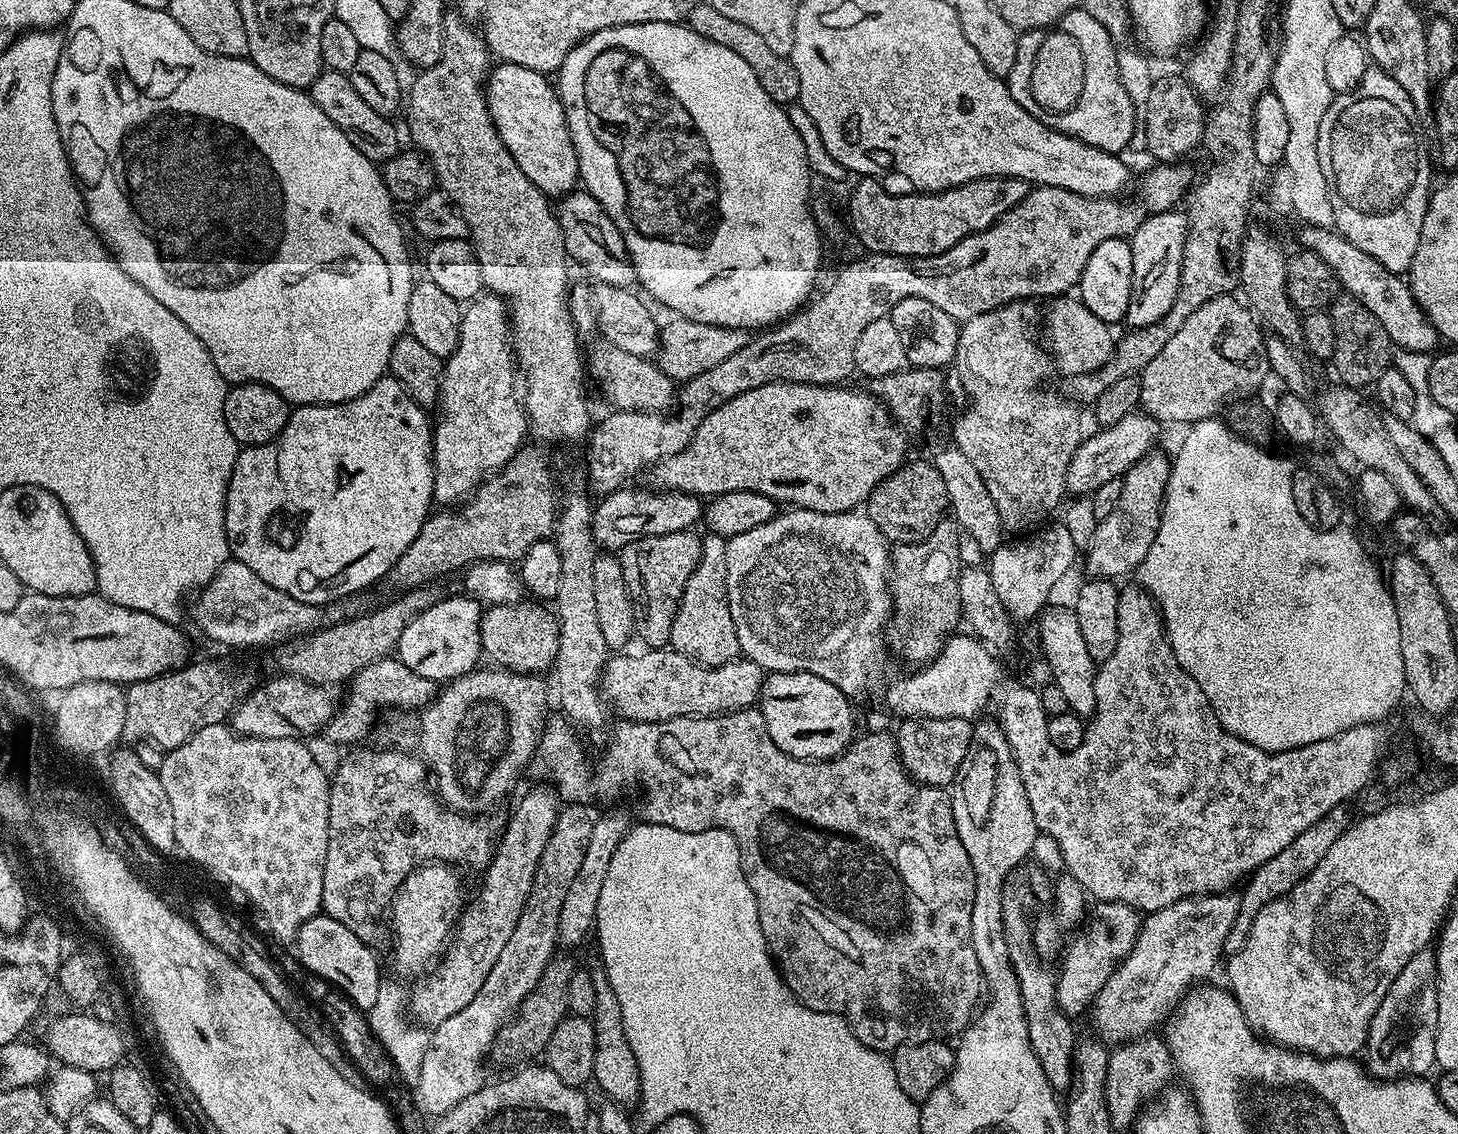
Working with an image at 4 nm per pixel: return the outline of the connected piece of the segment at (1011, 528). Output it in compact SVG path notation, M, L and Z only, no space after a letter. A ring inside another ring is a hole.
M1017 302L1015 304L1004 304L1000 308L990 310L986 314L978 314L974 318L963 321L960 324L960 337L958 338L958 350L954 361L954 369L956 368L956 376L960 379L960 384L964 387L964 392L968 395L968 405L964 408L964 413L957 418L952 424L952 436L955 447L962 450L962 454L966 454L966 458L970 458L970 462L974 462L978 474L982 474L982 482L986 482L986 490L990 490L990 498L994 498L994 506L998 506L998 514L1000 520L1004 523L1005 529L1012 534L1024 534L1029 530L1035 529L1037 526L1043 525L1049 519L1048 515L1061 507L1062 501L1065 499L1066 493L1066 470L1070 466L1070 458L1074 458L1076 447L1080 445L1082 439L1082 431L1080 432L1080 416L1077 405L1073 401L1060 396L1056 392L1044 392L1044 379L1051 372L1054 372L1054 364L1050 359L1049 353L1042 347L1041 341L1031 336L1028 331L1032 327L1037 327L1038 312L1036 316L1035 303Z

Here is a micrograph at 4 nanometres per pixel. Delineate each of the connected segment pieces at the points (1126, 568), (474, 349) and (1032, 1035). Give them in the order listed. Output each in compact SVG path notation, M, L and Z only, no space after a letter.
M1160 450L1147 452L1141 460L1134 462L1134 466L1130 466L1122 478L1124 485L1118 506L1110 510L1105 520L1097 523L1094 538L1086 550L1089 577L1115 581L1116 576L1135 573L1139 569L1142 558L1146 558L1146 550L1154 546L1154 534L1158 534L1169 467L1169 457L1164 457Z
M481 294L471 301L463 309L461 318L460 333L457 338L457 348L453 350L452 355L443 361L442 375L440 378L440 399L438 401L438 413L440 417L435 417L434 427L432 429L432 468L436 472L434 474L434 490L432 495L435 503L440 506L456 506L461 502L467 501L472 493L488 479L494 472L499 472L501 468L506 466L506 462L510 462L510 458L514 458L514 454L525 447L526 441L529 439L528 418L522 407L521 401L518 399L518 372L514 367L514 353L510 347L510 325L508 323L508 306L505 304L501 296L491 294Z
M1040 872L1028 876L1028 884L1020 884L1016 889L1005 891L1002 902L1002 922L1006 932L1006 946L1010 948L1010 962L1016 971L1018 986L1024 1003L1024 1017L1028 1027L1028 1037L1034 1054L1042 1066L1042 1074L1054 1090L1071 1089L1074 1079L1074 1061L1078 1035L1072 1029L1073 1021L1060 1009L1056 1001L1057 973L1039 964L1038 953L1034 947L1034 919L1032 920L1032 892L1036 896L1049 895L1050 880Z

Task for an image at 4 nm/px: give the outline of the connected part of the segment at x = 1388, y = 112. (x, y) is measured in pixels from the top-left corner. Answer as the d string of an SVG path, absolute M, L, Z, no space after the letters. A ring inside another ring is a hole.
M1368 66L1356 88L1352 88L1348 92L1341 92L1333 99L1326 114L1322 114L1322 126L1318 126L1318 163L1322 165L1322 175L1326 178L1330 206L1334 206L1335 231L1345 236L1358 250L1362 250L1362 254L1370 254L1370 258L1374 258L1374 262L1380 262L1382 266L1386 266L1386 270L1401 274L1407 273L1414 262L1414 250L1418 250L1418 238L1422 238L1422 218L1426 218L1428 198L1434 191L1432 166L1428 162L1428 152L1424 149L1424 140L1420 137L1419 123L1421 124L1421 121L1414 110L1414 104L1410 102L1410 98L1406 98L1406 92L1402 90L1402 86L1398 86L1398 82L1394 82L1394 78L1390 78L1390 74L1386 74L1381 68Z

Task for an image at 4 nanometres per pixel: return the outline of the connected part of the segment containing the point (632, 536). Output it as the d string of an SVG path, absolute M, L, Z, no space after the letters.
M625 486L609 496L599 497L592 509L592 536L609 553L619 553L630 542L658 534L676 534L695 529L702 520L702 500L685 492L666 492Z

